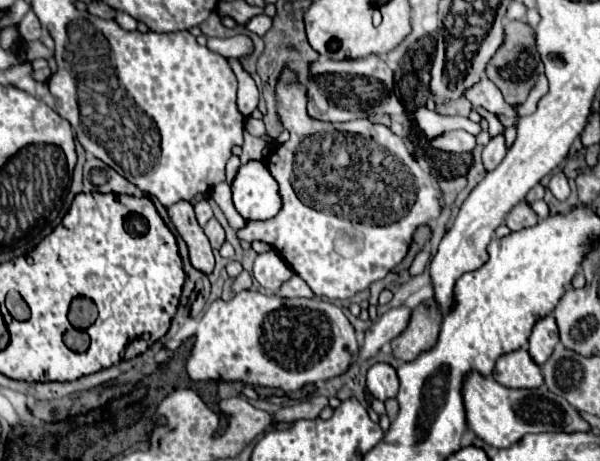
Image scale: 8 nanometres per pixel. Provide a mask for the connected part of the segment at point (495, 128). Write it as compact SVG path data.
M477 109L477 113L481 115L481 117L485 117L487 121L489 121L489 135L493 137L493 135L501 135L503 131L505 131L505 127L503 127L503 123L495 117L495 115L491 115L491 113L487 113L485 109Z

